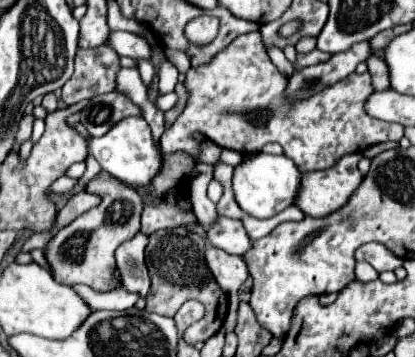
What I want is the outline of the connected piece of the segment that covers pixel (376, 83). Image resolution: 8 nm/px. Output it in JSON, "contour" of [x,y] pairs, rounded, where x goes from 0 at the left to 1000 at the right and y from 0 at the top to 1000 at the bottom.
{"contour":[[[889,160],[880,176],[884,176],[889,210],[894,210],[899,249],[904,249],[904,255],[937,249],[937,199],[933,199],[928,171],[923,171],[923,165],[913,165],[913,160]]]}

